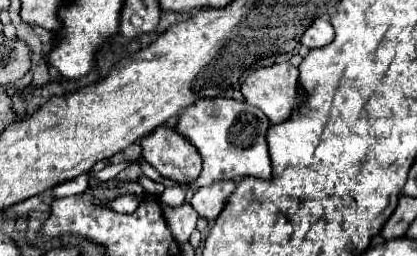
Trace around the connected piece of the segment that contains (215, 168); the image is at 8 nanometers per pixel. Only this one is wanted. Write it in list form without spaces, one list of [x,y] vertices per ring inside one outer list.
[[[205,98],[195,102],[193,106],[185,108],[185,112],[179,116],[177,132],[187,136],[199,150],[203,158],[203,170],[199,178],[189,185],[179,185],[174,181],[164,178],[153,166],[141,160],[143,174],[165,187],[197,187],[211,186],[219,180],[233,180],[239,182],[245,176],[271,180],[271,158],[267,150],[267,130],[269,130],[269,118],[259,110],[253,108],[247,102],[237,102],[233,98]]]

